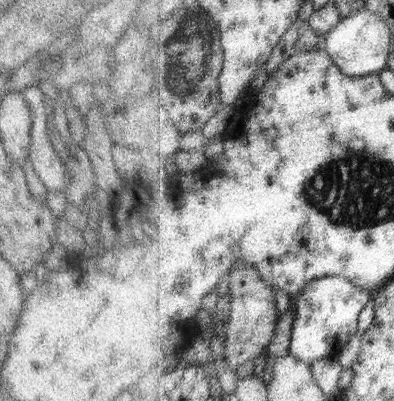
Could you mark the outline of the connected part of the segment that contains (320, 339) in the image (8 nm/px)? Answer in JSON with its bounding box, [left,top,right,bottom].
[289,275,370,365]

